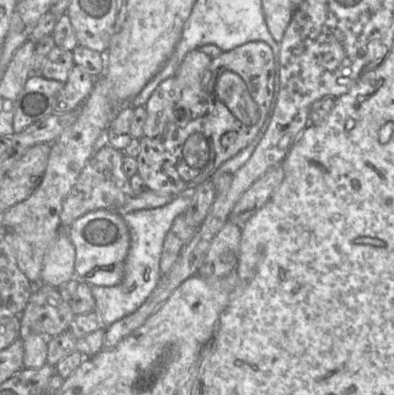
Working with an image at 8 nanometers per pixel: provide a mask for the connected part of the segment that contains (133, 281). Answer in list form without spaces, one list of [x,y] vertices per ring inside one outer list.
[[[179,195],[162,207],[120,215],[130,233],[130,248],[125,262],[123,280],[116,286],[91,286],[91,293],[95,299],[94,312],[104,328],[135,312],[155,289],[161,278],[160,258],[165,236],[174,219],[185,213],[190,203],[191,197]]]

